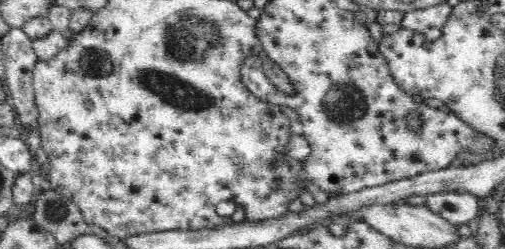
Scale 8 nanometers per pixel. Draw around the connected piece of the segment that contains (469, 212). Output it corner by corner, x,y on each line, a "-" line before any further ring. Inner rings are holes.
441,191
424,195
425,206
433,213
440,214
451,225
469,223
479,218
479,196
469,191

